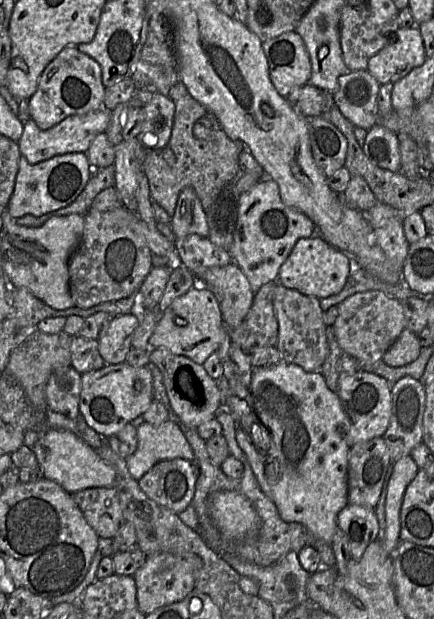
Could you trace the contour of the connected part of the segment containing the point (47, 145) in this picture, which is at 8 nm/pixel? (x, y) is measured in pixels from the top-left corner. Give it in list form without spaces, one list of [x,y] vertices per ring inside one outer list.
[[[98,109],[85,114],[70,115],[47,130],[39,129],[33,120],[28,119],[23,122],[23,133],[18,141],[20,153],[29,164],[34,165],[57,155],[86,152],[93,139],[99,133],[105,132],[109,123],[109,116],[110,111],[105,109]]]

